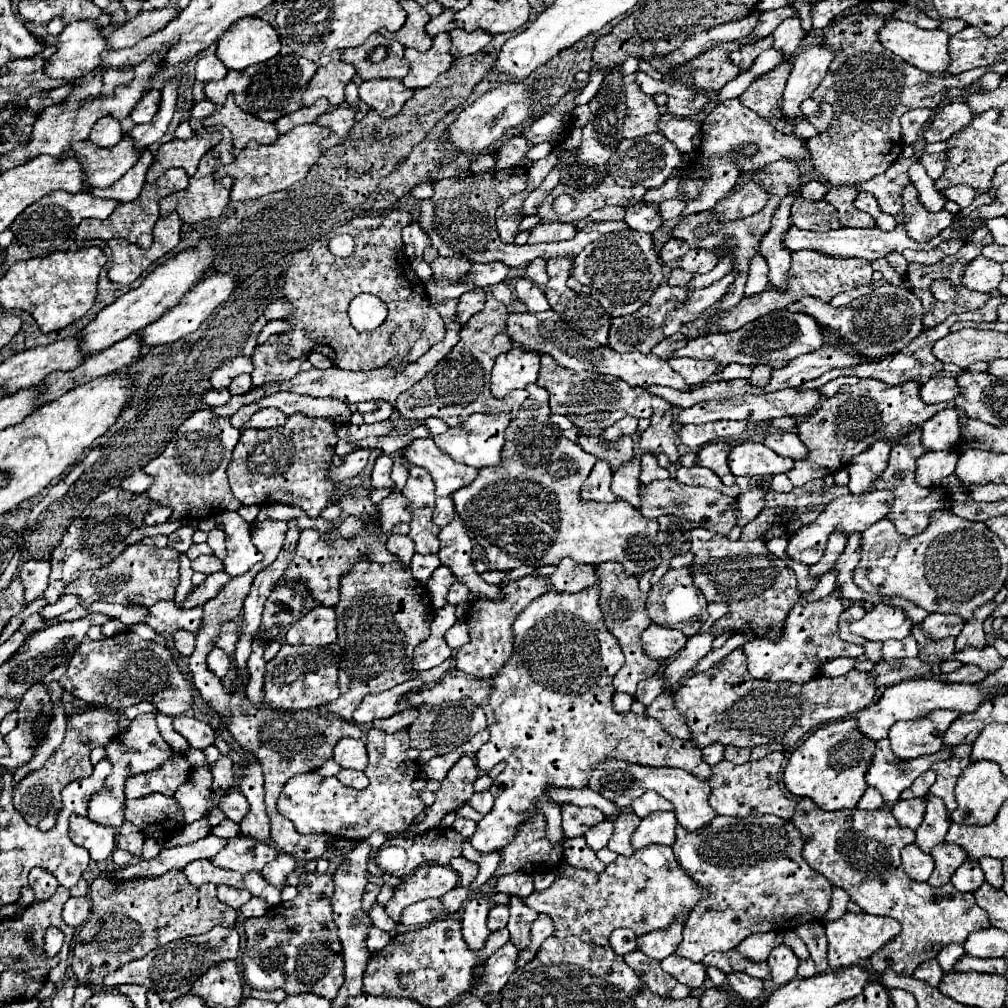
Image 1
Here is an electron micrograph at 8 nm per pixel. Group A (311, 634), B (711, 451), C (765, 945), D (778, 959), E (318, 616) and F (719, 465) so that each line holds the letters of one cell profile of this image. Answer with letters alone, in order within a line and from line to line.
A E
B F
C
D

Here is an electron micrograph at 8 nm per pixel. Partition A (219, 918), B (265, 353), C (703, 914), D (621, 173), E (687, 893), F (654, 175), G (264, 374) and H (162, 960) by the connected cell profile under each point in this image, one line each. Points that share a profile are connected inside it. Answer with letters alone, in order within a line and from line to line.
A
B G
C
D F
E
H

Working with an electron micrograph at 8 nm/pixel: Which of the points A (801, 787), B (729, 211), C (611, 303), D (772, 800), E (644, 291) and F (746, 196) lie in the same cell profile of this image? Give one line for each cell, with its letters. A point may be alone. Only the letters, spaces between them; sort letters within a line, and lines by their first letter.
A
B F
C E
D

